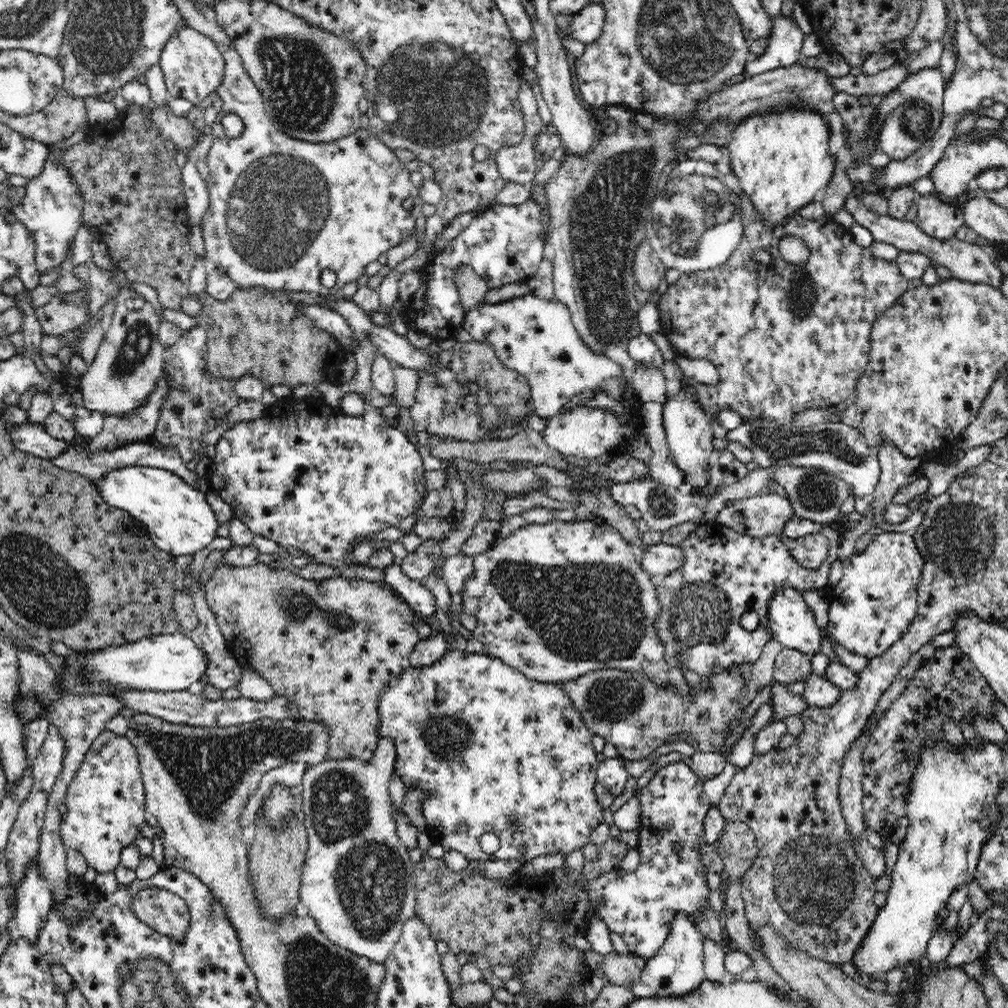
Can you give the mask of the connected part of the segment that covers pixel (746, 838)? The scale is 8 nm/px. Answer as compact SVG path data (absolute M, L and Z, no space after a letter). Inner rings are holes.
M725 820L724 830L715 847L730 879L741 880L757 862L756 837L744 822Z

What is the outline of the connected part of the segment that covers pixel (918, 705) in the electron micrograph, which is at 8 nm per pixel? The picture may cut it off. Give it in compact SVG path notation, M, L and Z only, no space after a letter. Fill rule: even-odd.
M956 645L935 649L933 656L909 679L900 697L877 720L864 748L863 812L872 830L878 832L886 828L886 820L894 825L896 819L905 816L908 782L912 780L916 758L920 758L920 742L938 742L946 718L953 718L959 725L962 718L973 724L974 714L995 718L996 699L986 677Z

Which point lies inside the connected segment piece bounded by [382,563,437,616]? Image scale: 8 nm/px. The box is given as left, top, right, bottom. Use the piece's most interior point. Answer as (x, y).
(414, 593)

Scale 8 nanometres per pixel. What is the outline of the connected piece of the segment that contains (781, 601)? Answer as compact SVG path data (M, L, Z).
M784 586L768 602L768 624L772 638L783 647L804 654L820 653L820 627L814 613L798 590Z

